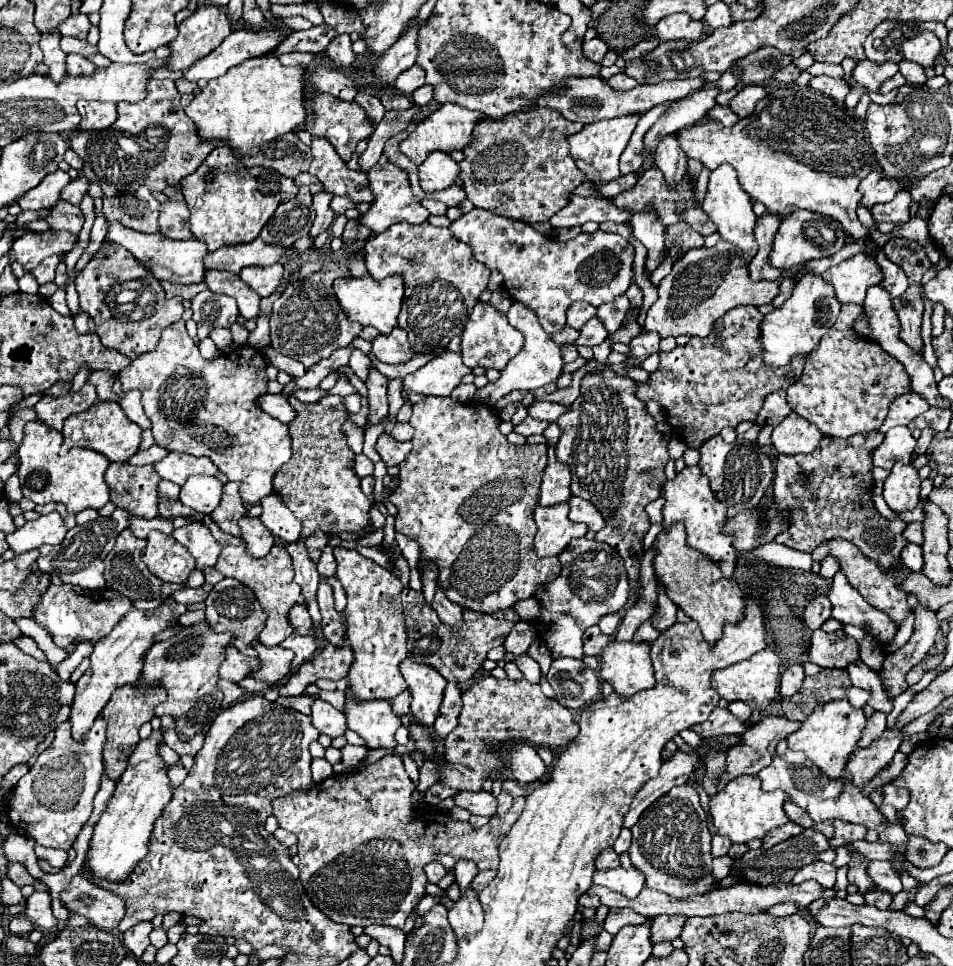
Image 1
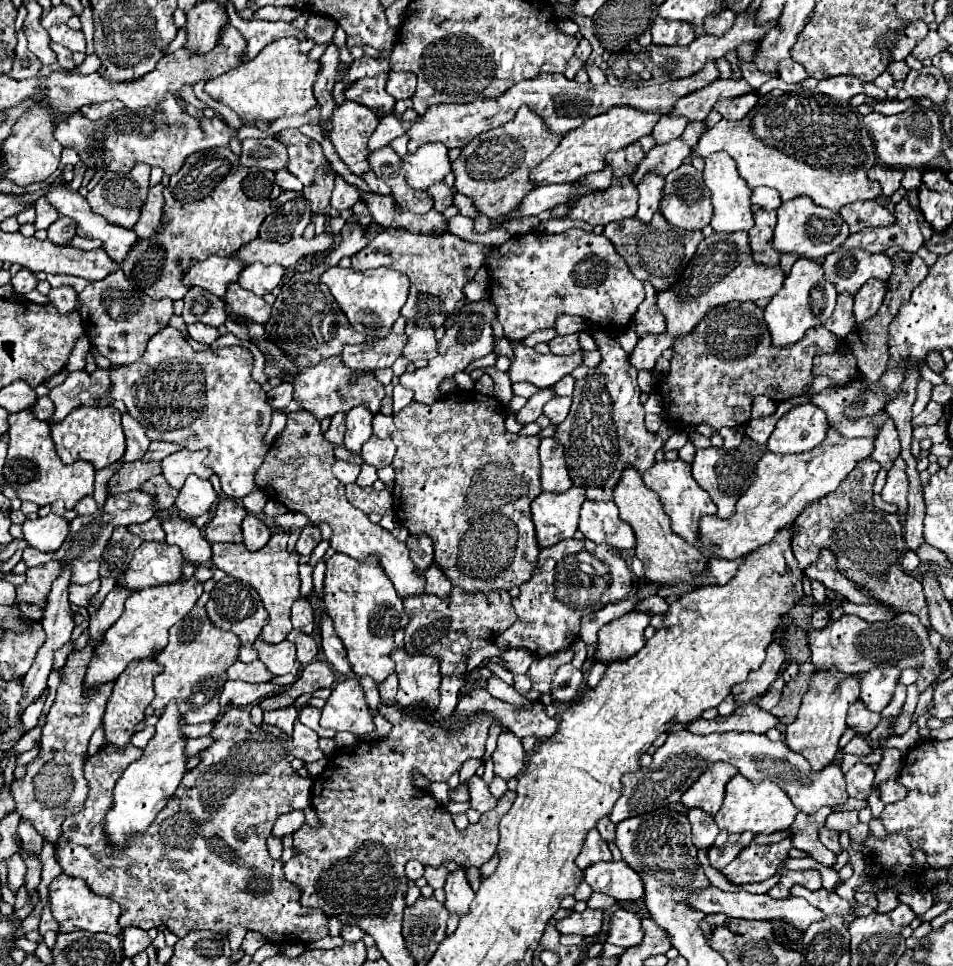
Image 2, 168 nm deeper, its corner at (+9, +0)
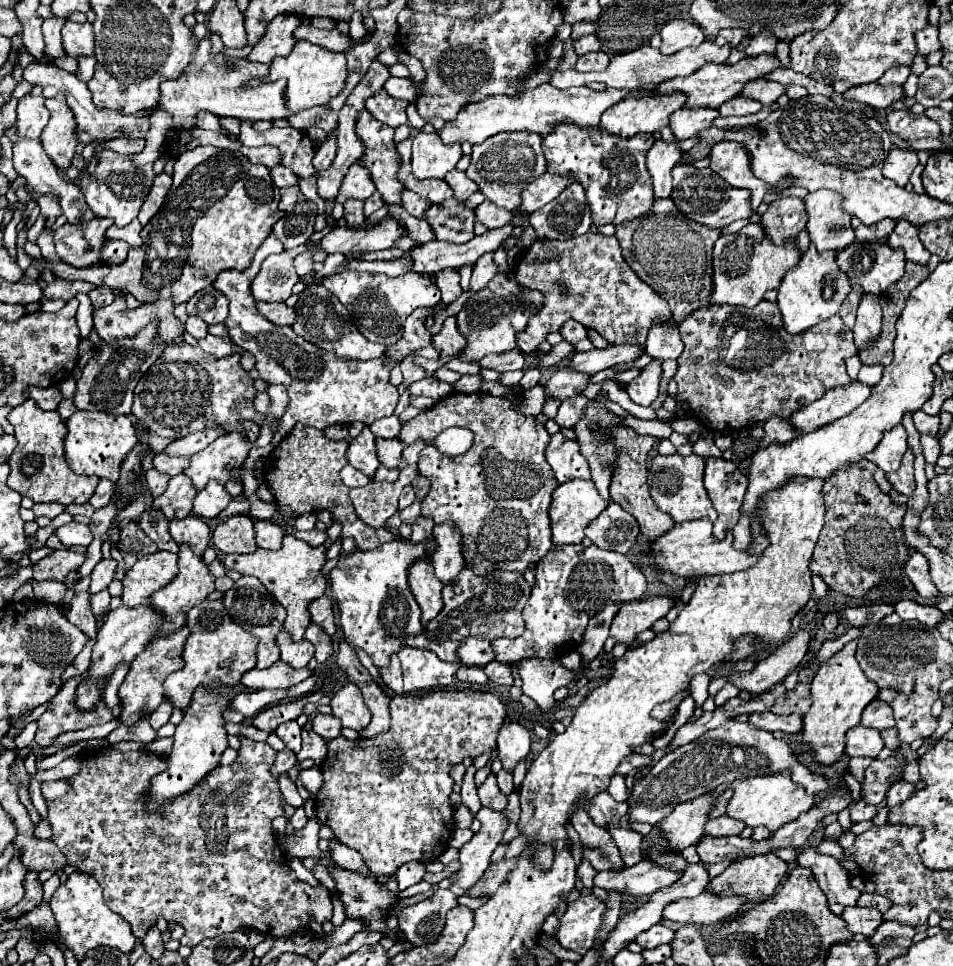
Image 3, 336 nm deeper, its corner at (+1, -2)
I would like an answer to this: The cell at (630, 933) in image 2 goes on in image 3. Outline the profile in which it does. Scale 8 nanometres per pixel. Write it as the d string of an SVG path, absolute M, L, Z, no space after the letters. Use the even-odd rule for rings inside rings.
M656 924L648 932L642 932L640 936L636 936L634 942L642 948L656 948L660 944L670 944L672 938L674 938L674 930L670 930L662 924Z

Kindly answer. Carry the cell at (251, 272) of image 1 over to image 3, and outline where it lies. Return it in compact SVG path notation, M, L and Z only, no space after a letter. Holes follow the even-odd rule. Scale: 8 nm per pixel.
M308 243L268 256L252 282L254 300L284 302L292 294L292 286L300 280L292 266L292 258L304 250L308 250Z

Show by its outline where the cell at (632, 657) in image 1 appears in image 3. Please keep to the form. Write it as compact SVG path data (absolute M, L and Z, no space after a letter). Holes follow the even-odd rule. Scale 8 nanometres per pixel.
M652 596L628 602L620 606L620 612L610 626L610 636L614 638L614 642L630 646L640 632L648 630L658 618L664 618L672 606L674 600L668 596Z

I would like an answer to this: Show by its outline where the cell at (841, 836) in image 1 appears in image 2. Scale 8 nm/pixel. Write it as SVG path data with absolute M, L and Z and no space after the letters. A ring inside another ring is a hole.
M850 810L850 812L832 812L826 820L826 826L832 830L850 830L852 826L858 824L858 810Z

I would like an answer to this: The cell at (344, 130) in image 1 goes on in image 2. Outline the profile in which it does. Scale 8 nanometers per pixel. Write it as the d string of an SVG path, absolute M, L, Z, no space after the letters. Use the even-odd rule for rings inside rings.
M346 100L334 110L330 142L334 144L338 156L348 164L348 168L362 176L370 170L368 164L368 140L378 126L376 112L360 106L358 102Z

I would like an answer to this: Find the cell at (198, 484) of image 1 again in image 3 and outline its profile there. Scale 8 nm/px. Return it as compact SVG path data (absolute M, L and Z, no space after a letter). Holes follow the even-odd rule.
M210 480L196 494L196 500L192 500L192 514L200 518L216 518L230 504L230 500L232 496L224 490L224 486L216 480Z

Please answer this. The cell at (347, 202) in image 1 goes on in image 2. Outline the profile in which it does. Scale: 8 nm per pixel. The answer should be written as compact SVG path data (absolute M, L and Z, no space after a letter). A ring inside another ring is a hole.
M338 176L336 184L334 184L334 190L332 190L330 206L336 208L338 212L342 212L342 210L350 210L358 200L360 200L360 190L354 188L354 186L350 186L348 182L344 182Z

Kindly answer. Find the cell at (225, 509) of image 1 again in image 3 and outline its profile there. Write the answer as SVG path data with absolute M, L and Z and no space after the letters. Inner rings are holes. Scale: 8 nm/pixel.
M248 514L232 516L220 522L212 534L214 546L224 554L250 554L258 546L254 542L254 522Z

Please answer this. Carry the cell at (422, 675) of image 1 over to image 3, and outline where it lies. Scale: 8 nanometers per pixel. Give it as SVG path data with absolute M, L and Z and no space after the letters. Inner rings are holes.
M402 648L398 652L404 672L404 692L426 688L450 688L454 684L456 664L442 662L434 652L420 648Z

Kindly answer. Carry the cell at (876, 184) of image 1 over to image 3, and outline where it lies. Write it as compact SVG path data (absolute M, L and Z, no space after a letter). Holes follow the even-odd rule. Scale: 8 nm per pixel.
M892 150L886 158L886 162L884 162L882 174L904 188L916 166L918 166L916 152L912 152L912 150Z

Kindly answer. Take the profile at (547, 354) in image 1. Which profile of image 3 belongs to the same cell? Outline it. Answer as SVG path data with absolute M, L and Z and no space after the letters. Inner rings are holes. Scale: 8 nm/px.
M610 346L610 348L592 348L588 352L576 352L570 356L568 368L576 368L576 372L584 372L586 376L592 376L600 370L606 370L620 362L632 362L642 354L638 346Z

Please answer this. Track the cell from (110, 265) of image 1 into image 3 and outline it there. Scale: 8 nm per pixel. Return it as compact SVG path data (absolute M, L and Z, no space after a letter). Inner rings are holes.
M116 296L112 304L94 310L94 330L98 332L98 336L104 342L114 344L114 342L124 340L124 338L134 338L144 326L148 326L148 324L158 320L158 334L156 336L160 340L164 340L164 342L172 342L174 338L184 334L184 324L174 316L174 306L176 304L172 300L158 300L154 304L144 304L144 306L138 306L134 310L130 310L126 306L126 296Z

